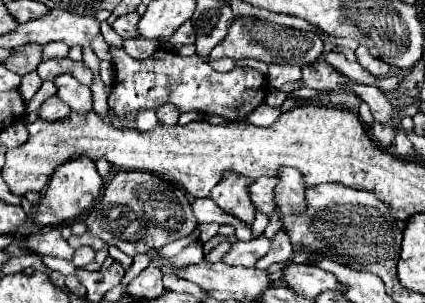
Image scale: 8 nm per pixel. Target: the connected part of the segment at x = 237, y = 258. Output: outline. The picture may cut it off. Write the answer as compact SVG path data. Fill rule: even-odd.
M258 236L250 242L236 242L232 244L230 252L224 256L224 262L230 266L244 266L254 268L256 262L266 256L270 250L270 240L266 236Z

